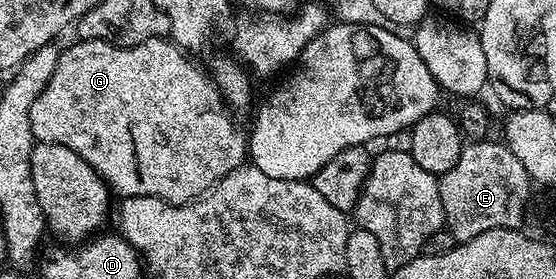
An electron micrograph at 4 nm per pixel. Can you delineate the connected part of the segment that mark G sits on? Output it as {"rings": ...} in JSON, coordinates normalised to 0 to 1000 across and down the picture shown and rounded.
{"rings":[[[273,136],[257,158],[241,165],[201,165],[196,151],[180,151],[178,143],[133,147],[133,165],[115,168],[106,201],[106,222],[99,237],[99,258],[94,262],[92,287],[77,330],[65,351],[58,380],[58,466],[61,491],[72,509],[106,513],[115,527],[128,530],[171,616],[183,645],[198,656],[205,685],[212,681],[218,710],[248,710],[250,703],[273,703],[273,710],[290,710],[295,724],[324,731],[329,724],[345,724],[349,710],[358,710],[372,695],[376,681],[396,645],[405,638],[414,616],[435,591],[444,566],[444,480],[437,462],[419,441],[419,423],[410,409],[408,369],[397,348],[396,323],[383,301],[383,283],[374,262],[369,265],[345,222],[342,197],[327,179],[324,165],[297,136]]]}

